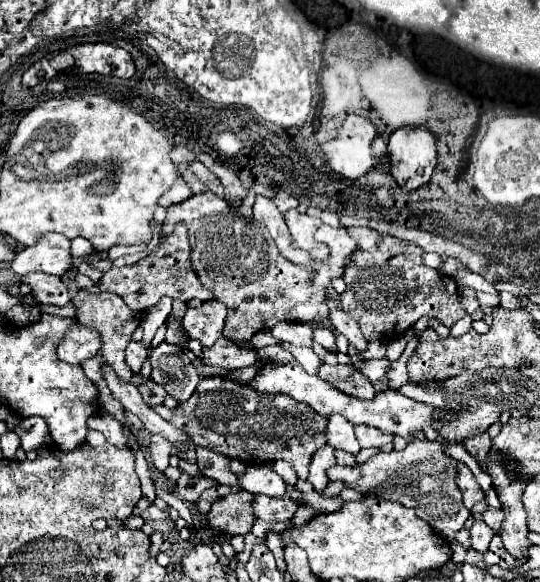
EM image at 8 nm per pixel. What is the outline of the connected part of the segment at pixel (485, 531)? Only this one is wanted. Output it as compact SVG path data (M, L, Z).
M475 519L475 523L471 525L469 531L471 531L471 543L473 543L473 549L479 551L479 553L485 553L489 541L495 537L495 531L493 531L491 527L487 527L481 519Z

